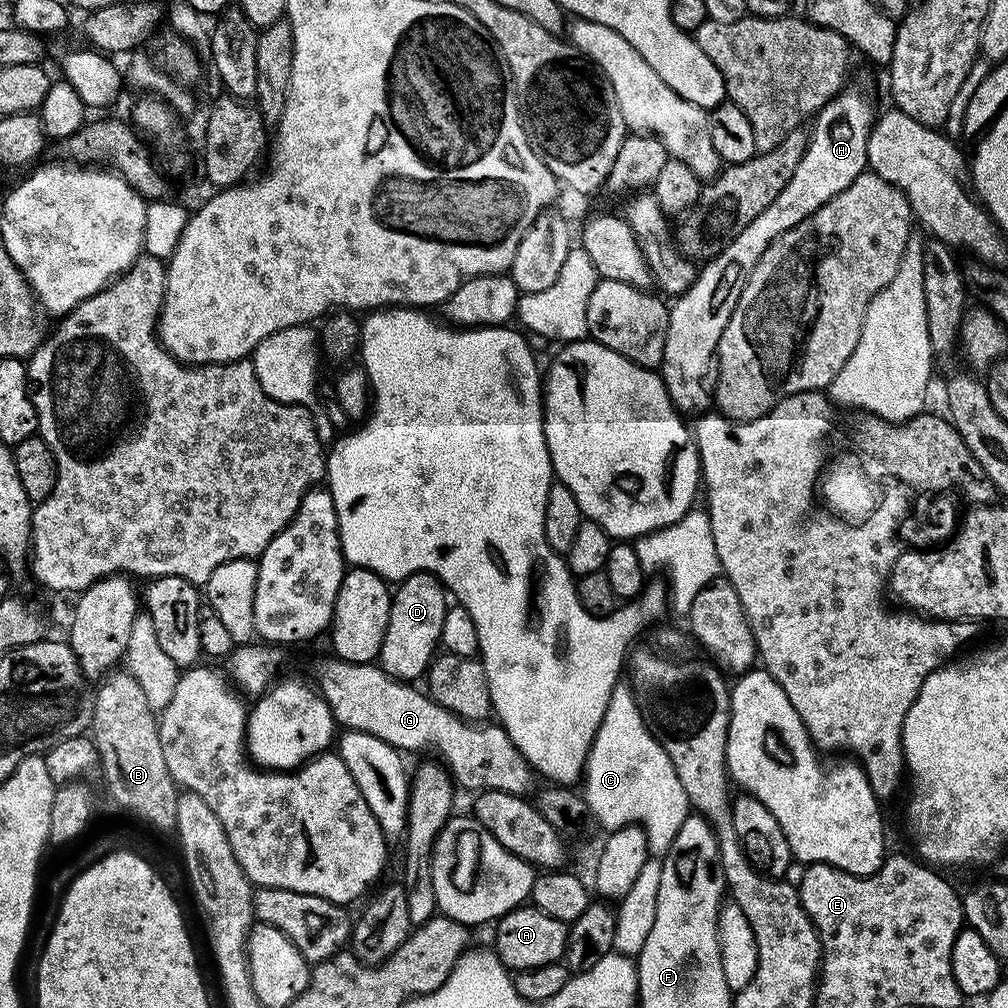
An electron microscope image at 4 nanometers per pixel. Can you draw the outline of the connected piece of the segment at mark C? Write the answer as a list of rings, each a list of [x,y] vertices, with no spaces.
[[[617,683],[616,689],[610,694],[610,702],[606,706],[606,714],[598,726],[596,737],[592,743],[592,748],[590,751],[588,751],[588,761],[584,763],[584,771],[582,773],[582,785],[583,784],[584,788],[582,788],[582,795],[584,798],[584,803],[587,806],[589,813],[594,814],[595,818],[600,822],[601,826],[604,827],[605,831],[609,832],[614,829],[624,828],[626,825],[637,824],[647,836],[647,846],[649,853],[652,856],[648,858],[645,866],[642,866],[641,873],[638,874],[636,881],[634,881],[632,889],[630,889],[629,893],[618,902],[616,914],[617,929],[614,930],[615,951],[619,952],[622,956],[636,958],[639,957],[642,946],[646,946],[646,934],[650,934],[650,930],[652,930],[654,926],[654,913],[657,909],[659,883],[662,880],[661,866],[663,861],[660,858],[662,858],[665,853],[668,852],[670,846],[673,845],[674,838],[677,837],[678,830],[681,829],[682,822],[684,822],[686,817],[690,815],[691,804],[689,799],[686,798],[686,790],[682,790],[682,782],[678,782],[678,774],[674,774],[674,766],[670,762],[670,758],[666,754],[666,750],[662,750],[660,743],[653,738],[651,730],[644,725],[644,719],[640,713],[640,706],[636,702],[636,694],[632,691],[631,687],[629,687],[627,683]]]

